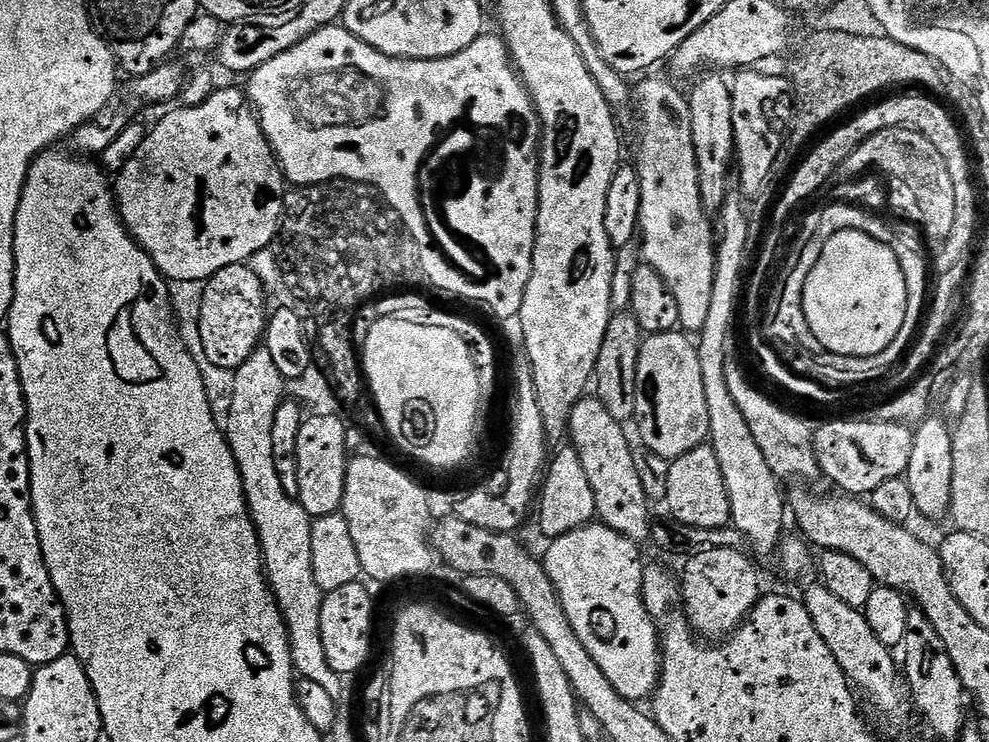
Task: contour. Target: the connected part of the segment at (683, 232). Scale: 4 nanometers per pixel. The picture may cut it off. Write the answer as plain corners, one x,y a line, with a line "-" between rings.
644,80
634,88
634,104
636,100
636,160
634,167
638,178
642,182
642,210
640,211
640,227
638,229
638,239
642,245
643,263
649,264
658,274
662,274
662,282
670,286
670,294
674,294
674,302
678,302
678,318
680,328
688,334
698,334
702,326
706,326
706,317
710,310
710,298
714,295
714,274
716,273
716,250
718,247
714,237
714,224
710,221
710,214
702,206
702,190
698,190
698,162
694,154
694,140
690,134
690,106
688,97
676,84
671,84
668,80

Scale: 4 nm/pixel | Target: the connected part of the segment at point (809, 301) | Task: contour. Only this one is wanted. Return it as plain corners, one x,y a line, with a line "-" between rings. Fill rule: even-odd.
847,231
834,234
825,244
818,264
806,278
804,313
819,347
834,355
874,356
886,350
906,318
907,290
893,245
883,245
868,234

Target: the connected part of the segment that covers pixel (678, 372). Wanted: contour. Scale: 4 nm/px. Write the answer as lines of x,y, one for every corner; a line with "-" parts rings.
683,331
659,332
648,336
640,347
638,358
638,394
634,424
640,427
639,439
650,451
668,461
701,447
708,440
710,410
706,410
706,389
702,383
702,365
698,362
696,344

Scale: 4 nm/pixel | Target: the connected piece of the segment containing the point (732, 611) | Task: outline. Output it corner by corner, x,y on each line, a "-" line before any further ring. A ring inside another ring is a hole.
719,548
718,550
705,550
702,554
694,554
687,557
683,561
684,564
684,581
681,579
678,584
678,592
682,597
682,604
684,600
684,608
682,608
683,615
688,617
688,625
692,627
693,632
700,638
727,638
748,619
748,615
752,613
752,607
760,600
762,589
760,589
760,576
756,573
756,568
743,556
743,551
740,548

